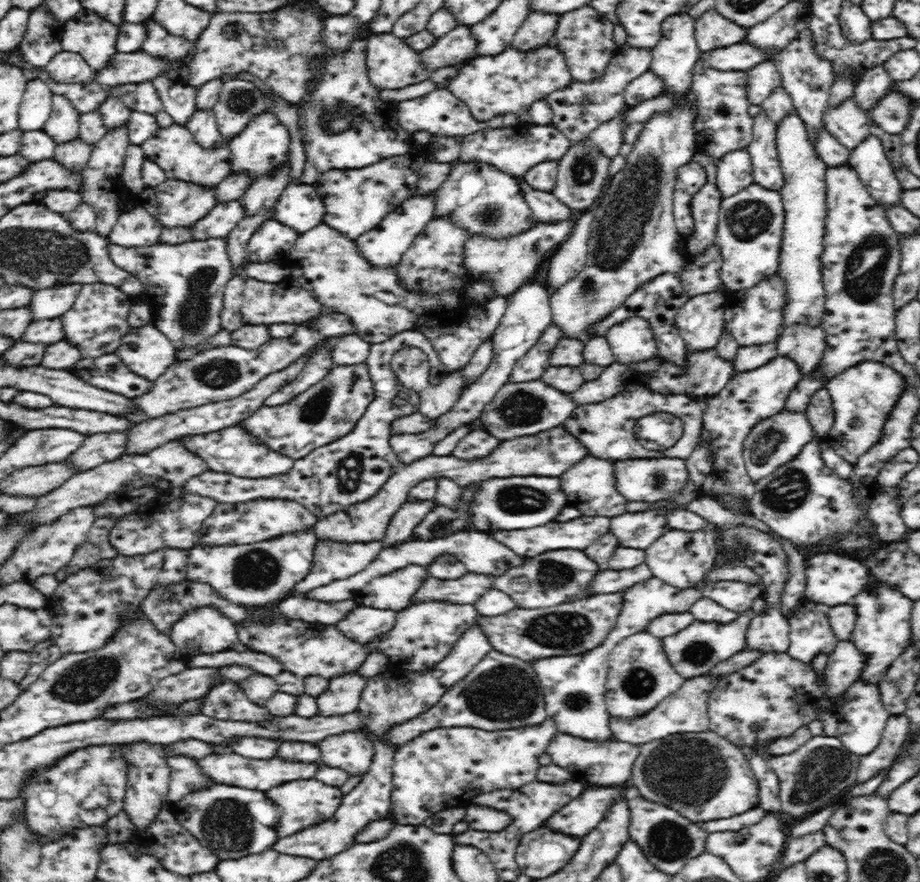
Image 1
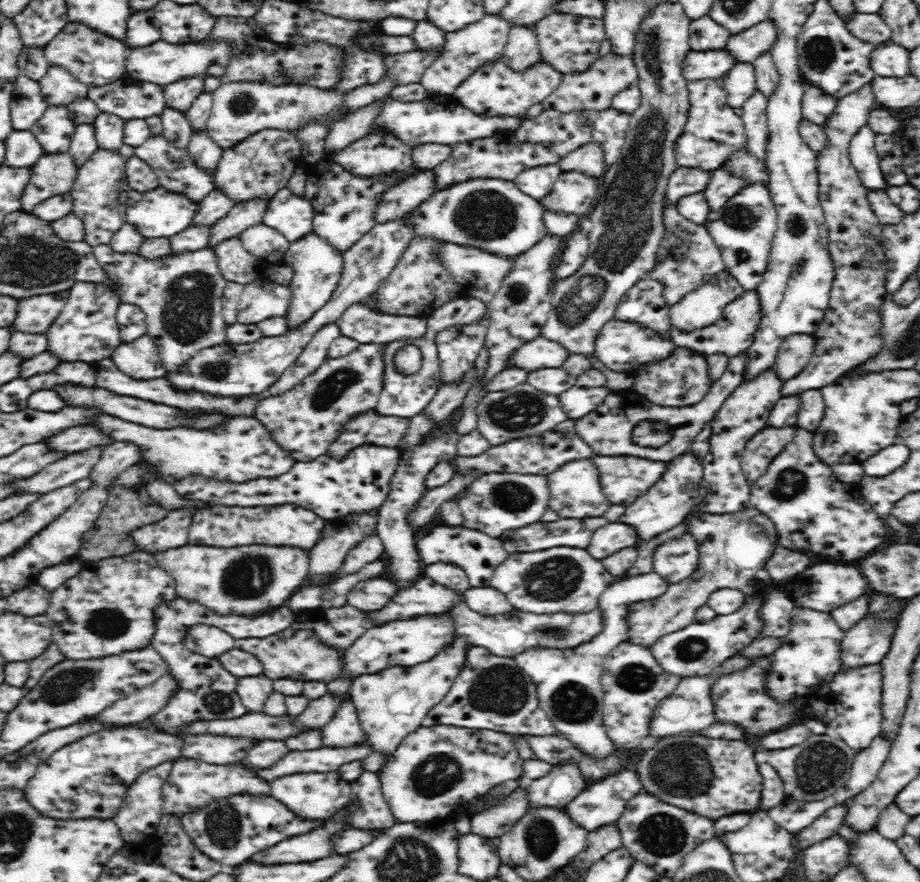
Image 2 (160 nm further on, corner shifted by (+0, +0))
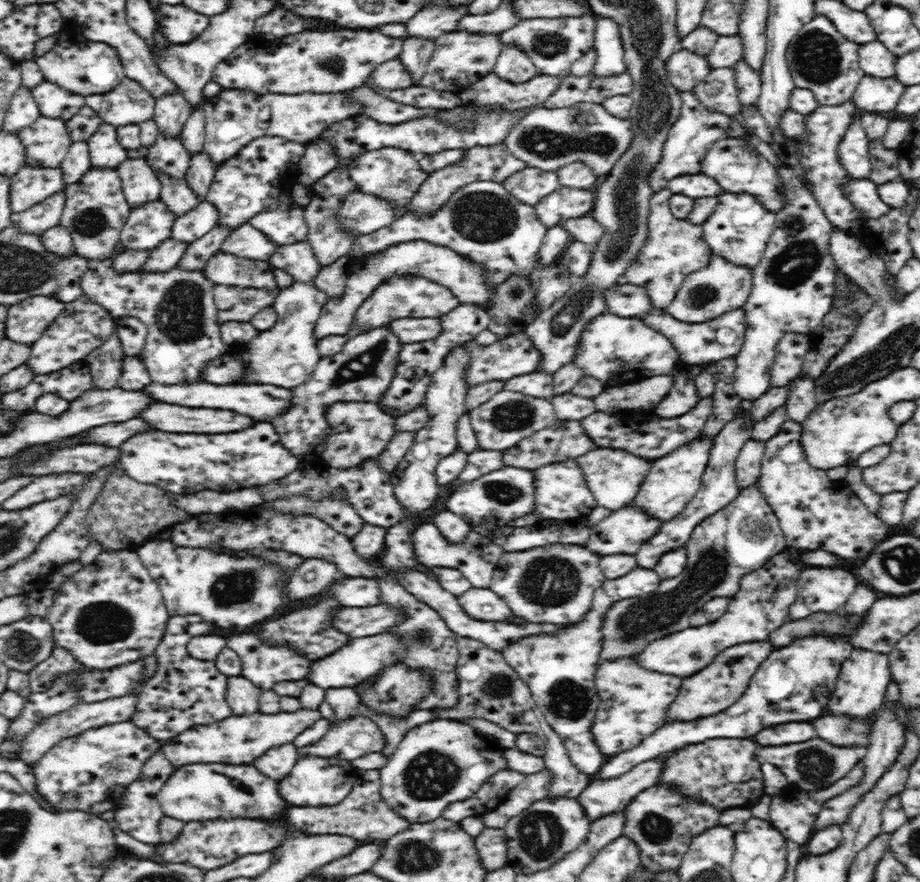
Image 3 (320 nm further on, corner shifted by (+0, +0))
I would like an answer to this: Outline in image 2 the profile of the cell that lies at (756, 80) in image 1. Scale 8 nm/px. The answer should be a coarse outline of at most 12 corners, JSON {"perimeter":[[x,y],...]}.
{"perimeter":[[736,63],[721,77],[727,105],[740,108],[757,90],[751,63]]}

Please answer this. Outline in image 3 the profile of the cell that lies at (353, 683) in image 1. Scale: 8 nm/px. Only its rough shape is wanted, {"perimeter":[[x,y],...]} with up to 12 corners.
{"perimeter":[[319,712],[232,715],[166,741],[175,769],[252,764]]}

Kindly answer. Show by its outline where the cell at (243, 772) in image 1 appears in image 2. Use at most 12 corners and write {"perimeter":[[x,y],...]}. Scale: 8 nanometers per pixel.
{"perimeter":[[367,740],[350,748],[291,751],[272,768],[256,770],[266,782],[290,774],[334,772],[362,761]]}

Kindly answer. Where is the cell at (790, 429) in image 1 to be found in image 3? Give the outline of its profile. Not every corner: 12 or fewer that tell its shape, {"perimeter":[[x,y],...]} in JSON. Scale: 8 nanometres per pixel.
{"perimeter":[[749,439],[735,460],[736,484],[746,488],[761,474],[765,442]]}

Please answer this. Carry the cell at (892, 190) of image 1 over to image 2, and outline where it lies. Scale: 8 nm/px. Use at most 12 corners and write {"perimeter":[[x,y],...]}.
{"perimeter":[[864,125],[848,154],[867,189],[889,188],[875,143]]}

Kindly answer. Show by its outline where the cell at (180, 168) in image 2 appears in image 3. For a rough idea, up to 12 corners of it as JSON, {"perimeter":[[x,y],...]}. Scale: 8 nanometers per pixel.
{"perimeter":[[156,176],[160,199],[174,216],[200,200],[185,178]]}

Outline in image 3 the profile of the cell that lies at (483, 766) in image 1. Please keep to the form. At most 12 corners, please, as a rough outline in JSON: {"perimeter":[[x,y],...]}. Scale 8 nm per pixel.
{"perimeter":[[456,720],[406,732],[379,770],[411,823],[443,816],[506,768],[496,741]]}

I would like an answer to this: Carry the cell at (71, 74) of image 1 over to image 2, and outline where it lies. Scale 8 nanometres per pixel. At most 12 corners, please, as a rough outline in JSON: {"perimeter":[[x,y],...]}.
{"perimeter":[[61,66],[39,83],[48,107],[67,107],[90,88]]}

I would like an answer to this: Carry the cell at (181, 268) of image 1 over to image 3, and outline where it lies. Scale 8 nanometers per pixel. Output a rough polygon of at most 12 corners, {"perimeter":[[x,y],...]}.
{"perimeter":[[203,270],[116,273],[81,288],[147,328],[152,383],[201,382],[228,352]]}

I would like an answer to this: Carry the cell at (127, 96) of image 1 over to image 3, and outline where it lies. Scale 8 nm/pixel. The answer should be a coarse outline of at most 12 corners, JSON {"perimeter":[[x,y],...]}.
{"perimeter":[[126,76],[85,97],[115,127],[152,119],[156,101]]}

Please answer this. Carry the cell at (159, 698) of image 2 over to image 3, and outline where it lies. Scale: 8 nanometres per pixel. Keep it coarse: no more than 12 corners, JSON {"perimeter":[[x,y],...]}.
{"perimeter":[[136,693],[78,703],[44,718],[22,741],[34,767],[58,742],[130,722]]}

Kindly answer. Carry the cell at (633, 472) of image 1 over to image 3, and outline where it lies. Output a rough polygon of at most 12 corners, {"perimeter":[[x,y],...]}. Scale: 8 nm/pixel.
{"perimeter":[[595,448],[576,462],[596,504],[632,503],[651,467],[626,450]]}

